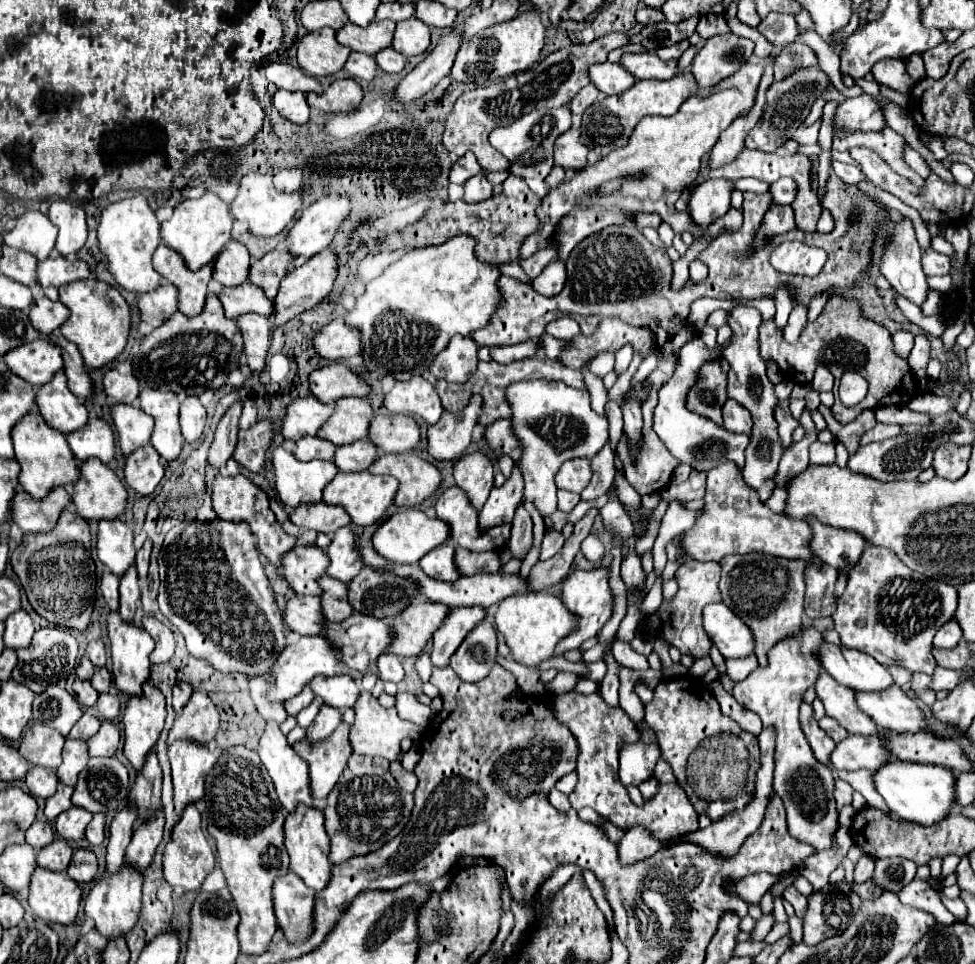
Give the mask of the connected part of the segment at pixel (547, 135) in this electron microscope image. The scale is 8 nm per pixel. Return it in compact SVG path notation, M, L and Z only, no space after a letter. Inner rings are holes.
M567 106L553 108L553 110L533 110L531 114L515 120L507 128L495 128L489 136L493 148L501 152L505 158L509 158L509 172L515 176L521 176L529 190L533 190L539 198L543 198L549 192L549 186L545 184L547 174L553 168L553 142L559 134L571 128L571 112Z

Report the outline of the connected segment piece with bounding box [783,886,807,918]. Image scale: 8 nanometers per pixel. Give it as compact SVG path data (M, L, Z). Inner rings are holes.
M787 886L787 888L783 890L783 896L793 904L797 916L801 918L801 916L805 914L805 910L807 910L807 898L805 898L803 894L799 894L799 892L795 890L795 886Z

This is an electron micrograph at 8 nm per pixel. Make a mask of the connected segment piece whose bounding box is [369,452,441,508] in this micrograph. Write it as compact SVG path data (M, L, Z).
M381 454L369 468L371 474L389 474L399 480L397 498L393 500L395 506L415 506L423 502L427 496L431 496L439 484L441 474L439 470L429 464L427 460L411 454Z

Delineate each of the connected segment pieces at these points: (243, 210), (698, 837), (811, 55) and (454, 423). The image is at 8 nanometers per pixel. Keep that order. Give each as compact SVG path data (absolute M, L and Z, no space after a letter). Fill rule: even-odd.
M251 172L251 174L243 176L239 192L237 192L235 200L231 202L229 212L233 214L235 220L245 222L249 226L251 234L261 236L261 238L269 238L269 236L277 236L293 220L295 212L301 208L301 200L303 200L303 194L299 190L291 192L291 194L277 192L273 188L273 176Z
M763 728L763 732L759 734L759 750L761 750L761 766L757 770L757 780L755 780L755 792L753 792L753 798L751 802L743 808L743 810L735 810L735 812L729 812L725 814L725 818L717 820L717 822L711 822L707 828L699 828L697 832L691 832L685 836L687 842L691 842L698 846L703 846L715 854L733 854L739 850L739 846L745 842L745 838L749 834L753 834L759 826L761 826L761 820L763 820L763 814L765 814L765 808L767 808L767 798L771 794L771 780L773 780L773 742L775 742L775 734L773 734L773 728Z
M793 42L775 58L775 80L785 80L789 78L789 74L793 74L793 70L809 68L815 64L817 64L815 52L805 44Z
M471 396L469 406L461 416L443 412L441 420L427 430L427 452L443 462L443 460L459 460L465 448L471 444L471 430L477 424L477 416L481 414L481 398Z

